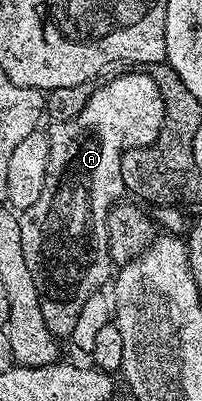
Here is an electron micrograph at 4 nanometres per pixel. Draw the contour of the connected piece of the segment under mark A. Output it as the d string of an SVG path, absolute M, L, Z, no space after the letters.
M129 72L133 73L121 73L111 78L106 85L98 84L98 89L86 96L79 115L52 122L53 126L47 129L49 154L43 191L39 199L31 203L31 207L19 213L19 232L23 239L27 268L39 287L39 303L43 307L43 319L47 319L47 331L51 331L58 339L72 338L75 319L79 319L83 303L98 296L104 290L101 288L110 284L115 266L107 247L107 215L122 200L121 193L126 192L121 170L123 155L132 149L154 145L165 122L163 95L152 72Z

